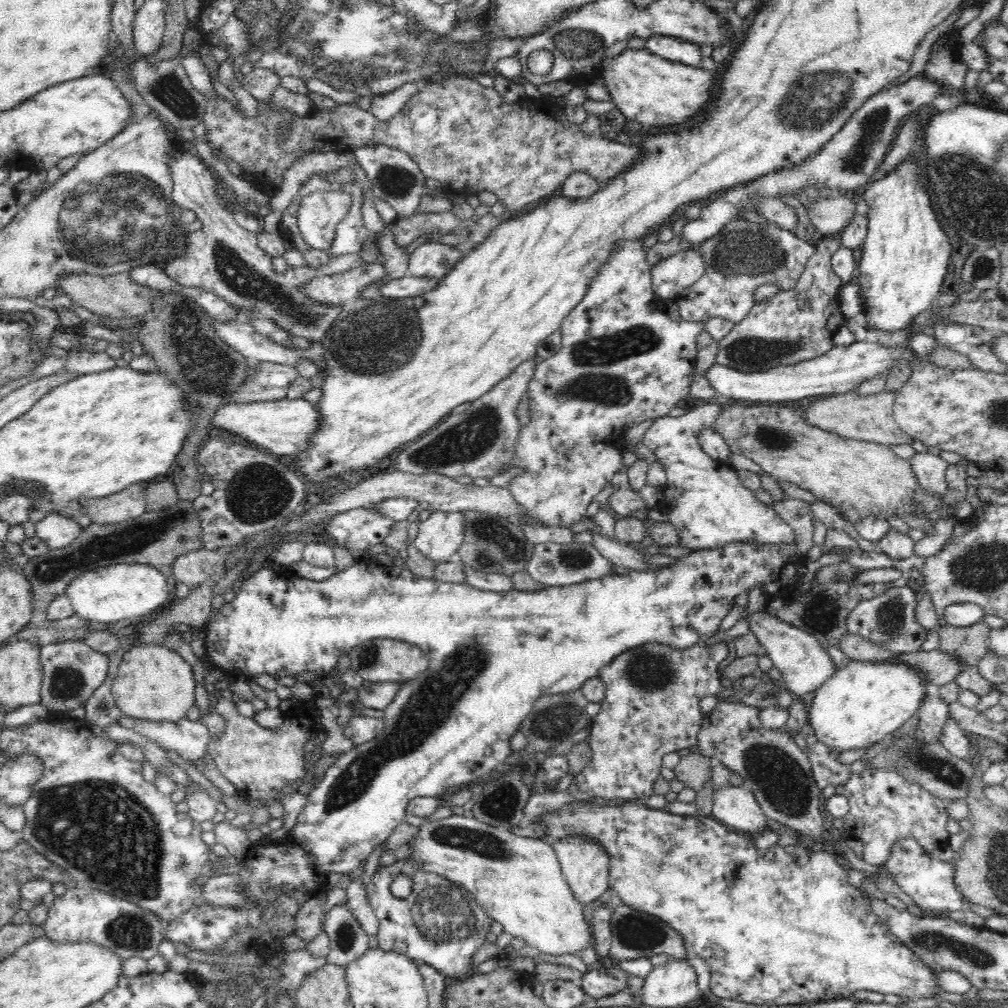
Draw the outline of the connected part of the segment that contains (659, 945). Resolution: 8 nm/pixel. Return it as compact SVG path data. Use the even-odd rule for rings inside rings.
M616 902L611 921L613 940L610 955L614 961L650 959L654 955L667 954L670 958L686 958L685 943L678 931L656 916L634 910L626 904Z

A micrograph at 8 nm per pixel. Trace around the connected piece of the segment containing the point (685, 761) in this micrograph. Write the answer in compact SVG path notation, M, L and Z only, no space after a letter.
M691 752L681 757L673 771L684 787L700 792L704 783L710 780L712 764L712 760L708 757Z

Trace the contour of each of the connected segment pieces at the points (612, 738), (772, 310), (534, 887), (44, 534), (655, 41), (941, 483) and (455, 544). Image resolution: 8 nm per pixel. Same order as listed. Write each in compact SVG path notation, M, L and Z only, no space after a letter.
M705 640L690 646L690 648L672 648L667 644L658 644L652 642L652 644L642 644L642 646L636 646L632 650L626 650L622 654L618 654L612 662L606 664L600 669L599 678L602 680L604 687L606 688L606 694L604 700L601 702L601 709L594 718L591 719L591 734L588 741L591 746L593 755L592 760L588 766L584 767L577 775L575 775L575 783L577 784L581 792L587 792L591 796L598 798L599 800L646 800L653 795L653 788L656 779L661 775L662 770L662 758L665 754L670 752L678 752L678 750L684 750L684 748L692 748L697 744L697 734L702 722L703 712L700 709L700 700L705 696L715 696L717 698L724 698L724 700L736 699L734 692L731 688L725 689L721 678L719 676L718 667L719 664L728 656L728 647L726 641L716 643L715 645L707 647Z
M841 238L818 240L814 245L814 254L809 258L798 284L792 290L780 290L773 297L755 303L749 310L750 314L744 320L735 323L730 334L719 340L716 363L746 373L757 373L770 370L778 365L795 365L819 357L826 354L834 346L832 337L838 332L838 328L844 325L846 320L837 298L838 290L843 286L843 281L834 272L831 265L832 255L841 247Z
M471 814L451 815L448 818L434 820L432 822L423 820L419 826L417 835L412 839L413 841L413 853L410 857L414 857L416 863L420 865L421 870L430 872L432 874L438 874L439 876L445 877L451 882L460 884L465 890L468 890L472 895L476 903L483 909L485 914L488 914L494 921L500 923L504 927L504 931L512 935L513 938L524 940L526 945L538 949L540 954L548 954L550 956L562 956L564 954L576 955L578 952L582 952L584 948L593 947L593 933L591 931L591 924L586 922L584 918L584 907L572 893L571 887L568 885L566 878L563 876L561 871L561 864L559 863L558 857L552 848L552 845L547 840L540 839L538 837L522 837L512 833L508 829L498 828L490 826L484 822L480 822L476 817Z
M59 513L46 515L35 523L35 536L40 538L48 549L61 550L73 544L84 531L85 525L81 519L65 517Z
M656 35L645 40L645 46L651 54L670 62L700 68L702 64L701 46L678 37Z
M918 452L910 459L912 469L920 487L926 493L940 495L940 498L946 496L948 483L946 483L946 474L949 468L940 456L934 456L930 452Z
M430 511L418 522L418 536L412 545L436 563L457 558L466 532L465 516L464 511Z

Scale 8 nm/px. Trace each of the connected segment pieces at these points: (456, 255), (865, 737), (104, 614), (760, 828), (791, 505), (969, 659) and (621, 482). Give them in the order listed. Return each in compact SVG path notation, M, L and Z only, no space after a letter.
M425 242L409 256L410 276L441 279L464 256L454 246Z
M848 660L846 666L840 667L819 690L816 690L813 702L809 704L809 723L816 738L838 752L854 748L866 749L886 739L918 713L928 689L931 687L912 665L890 661Z
M120 563L99 566L96 570L80 573L66 587L75 615L96 622L118 622L124 618L151 616L169 601L168 580L155 566L140 563Z
M747 783L714 790L710 816L729 829L759 834L768 829L766 813Z
M785 498L774 501L771 507L795 531L797 544L799 544L797 547L799 554L806 556L814 545L814 526L812 523L816 518L812 512L811 504L803 500Z
M984 618L965 627L942 624L937 631L942 651L956 657L964 665L964 670L978 669L979 660L989 651L988 634L991 629Z
M627 469L616 474L610 484L612 484L613 493L609 497L608 504L620 516L627 517L631 512L642 508L654 509L654 506L645 504L639 492L634 492L633 488L629 485Z

